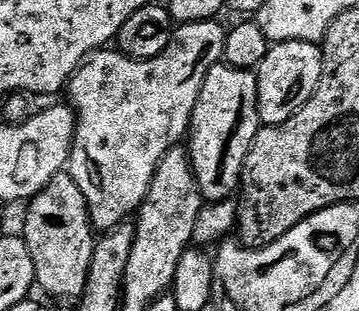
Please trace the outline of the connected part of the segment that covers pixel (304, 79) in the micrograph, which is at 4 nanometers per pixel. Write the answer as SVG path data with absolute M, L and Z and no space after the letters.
M275 42L270 51L264 56L262 63L256 67L258 75L258 120L262 126L279 126L304 104L308 104L310 97L322 79L322 48L316 42Z

